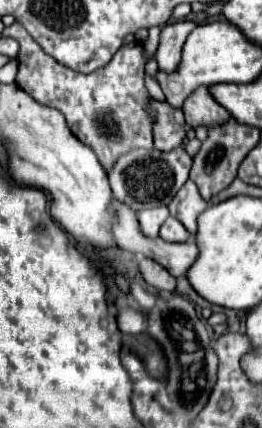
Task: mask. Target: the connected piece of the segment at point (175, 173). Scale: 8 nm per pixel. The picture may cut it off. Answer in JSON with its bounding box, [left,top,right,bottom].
[108,146,192,210]

